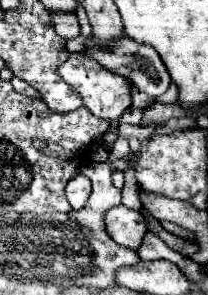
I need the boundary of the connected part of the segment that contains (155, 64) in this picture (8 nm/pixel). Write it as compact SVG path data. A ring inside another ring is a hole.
M123 38L115 50L99 50L93 40L89 40L85 54L95 58L107 70L125 76L133 86L153 98L161 96L169 88L169 74L163 60L151 46L139 46L131 38Z

